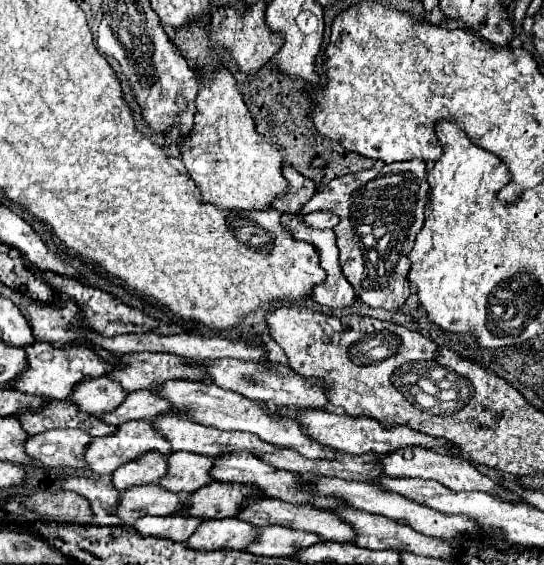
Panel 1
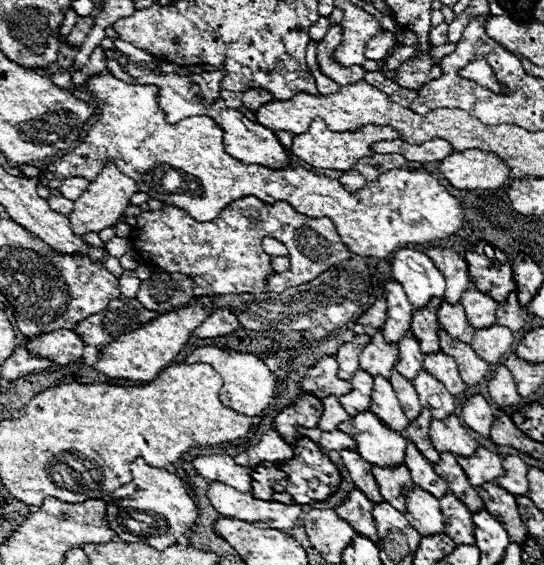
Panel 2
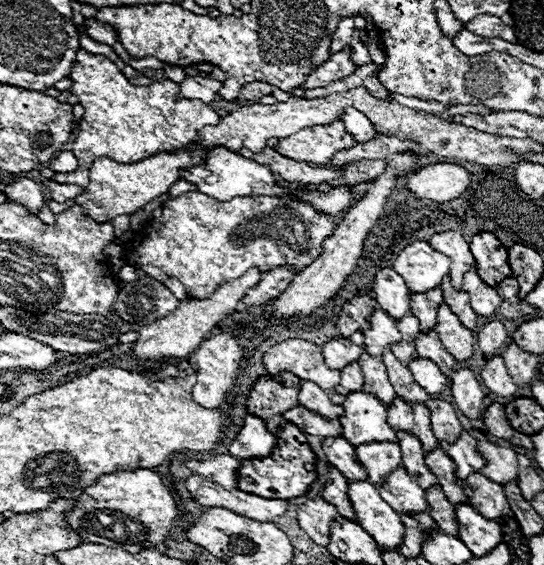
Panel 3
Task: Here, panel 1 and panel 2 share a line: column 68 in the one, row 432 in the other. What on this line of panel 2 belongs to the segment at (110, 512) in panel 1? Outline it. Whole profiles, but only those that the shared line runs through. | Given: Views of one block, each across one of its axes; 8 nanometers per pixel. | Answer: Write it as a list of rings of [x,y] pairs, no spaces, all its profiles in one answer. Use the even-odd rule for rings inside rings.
[[[472,396],[472,398],[464,400],[462,420],[474,432],[482,434],[484,438],[490,438],[490,428],[492,428],[492,422],[494,422],[494,414],[490,410],[490,404],[482,396]]]

